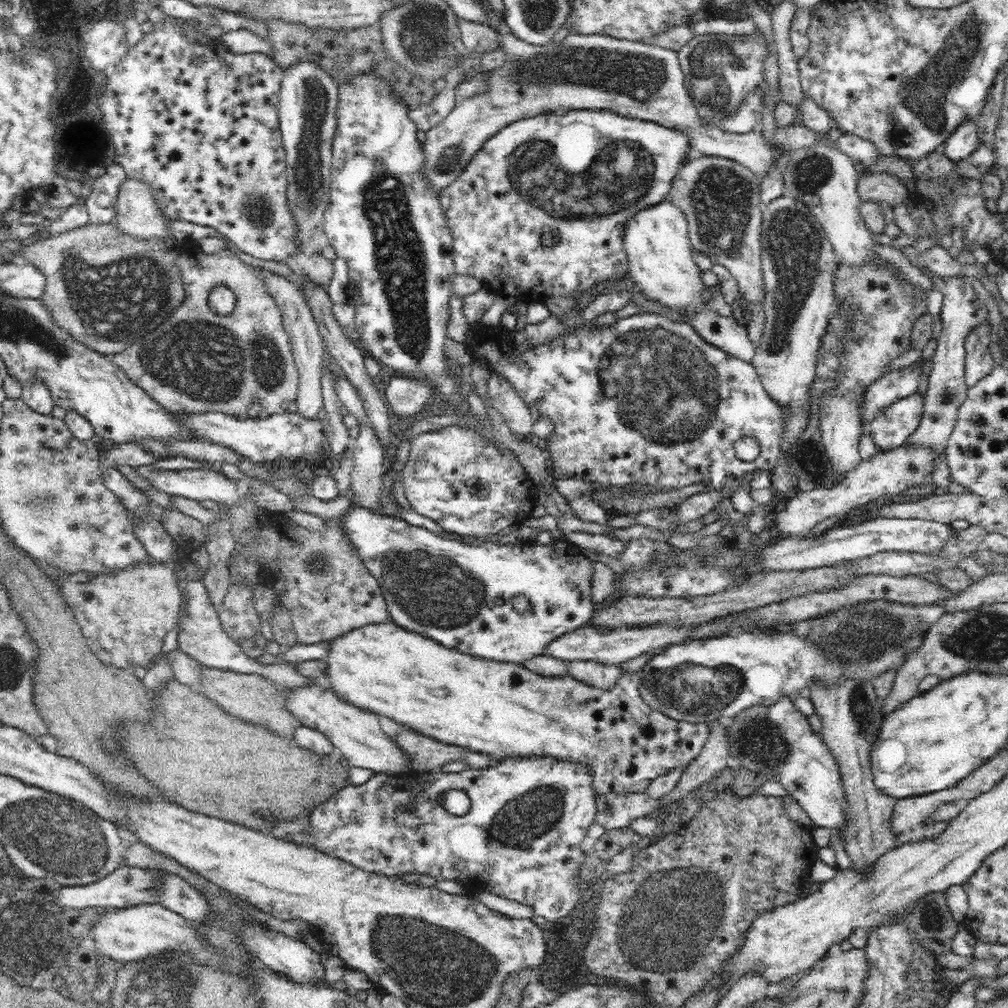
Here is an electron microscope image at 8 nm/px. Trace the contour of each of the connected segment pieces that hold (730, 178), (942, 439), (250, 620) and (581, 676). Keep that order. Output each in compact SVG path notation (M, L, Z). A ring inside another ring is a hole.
M703 156L693 160L684 169L680 170L672 184L669 201L680 208L688 219L690 240L695 255L708 256L713 264L721 264L730 271L739 285L738 296L732 304L733 317L740 326L748 329L754 322L754 308L763 306L766 298L766 286L762 269L762 215L761 194L759 193L760 178L748 168L739 163L718 156Z
M958 274L947 278L934 279L938 290L943 294L941 321L943 327L940 330L938 348L933 355L933 367L929 374L929 384L923 397L923 414L920 427L904 444L920 442L920 444L936 445L942 449L942 458L938 460L938 468L932 478L936 481L941 491L950 491L954 487L950 480L949 470L946 464L944 448L949 436L956 429L960 408L968 396L970 385L966 382L965 373L965 338L973 324L988 318L987 307L983 305L972 288L970 275Z
M232 588L219 602L217 612L224 631L235 640L240 636L253 638L253 627L259 629L259 619L252 605L252 588Z
M592 661L570 663L570 674L576 681L604 692L618 689L624 676L620 665Z

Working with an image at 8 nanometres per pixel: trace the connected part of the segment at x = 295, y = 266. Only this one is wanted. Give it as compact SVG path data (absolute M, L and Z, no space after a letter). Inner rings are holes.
M298 252L292 260L288 260L287 266L290 266L296 275L308 276L326 289L329 288L336 274L334 261L325 258L318 252Z

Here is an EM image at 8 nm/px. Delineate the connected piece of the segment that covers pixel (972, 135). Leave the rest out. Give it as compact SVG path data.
M975 121L964 122L958 128L957 132L948 137L946 142L944 157L952 164L968 161L971 159L971 155L978 150L978 134L976 131Z

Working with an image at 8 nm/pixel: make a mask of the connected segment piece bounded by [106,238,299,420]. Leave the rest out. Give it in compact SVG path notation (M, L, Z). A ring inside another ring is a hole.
M186 238L180 243L180 267L183 268L186 287L186 300L178 308L180 312L176 312L176 316L172 316L156 330L144 334L132 346L126 346L124 351L106 356L107 361L120 368L132 384L168 411L220 411L239 420L268 419L270 415L288 412L290 402L297 397L299 370L277 304L265 291L260 276L249 261L242 261L236 253L227 254L226 251L206 254L199 242ZM218 284L224 284L236 293L236 308L232 314L224 317L216 316L207 305L209 291Z

